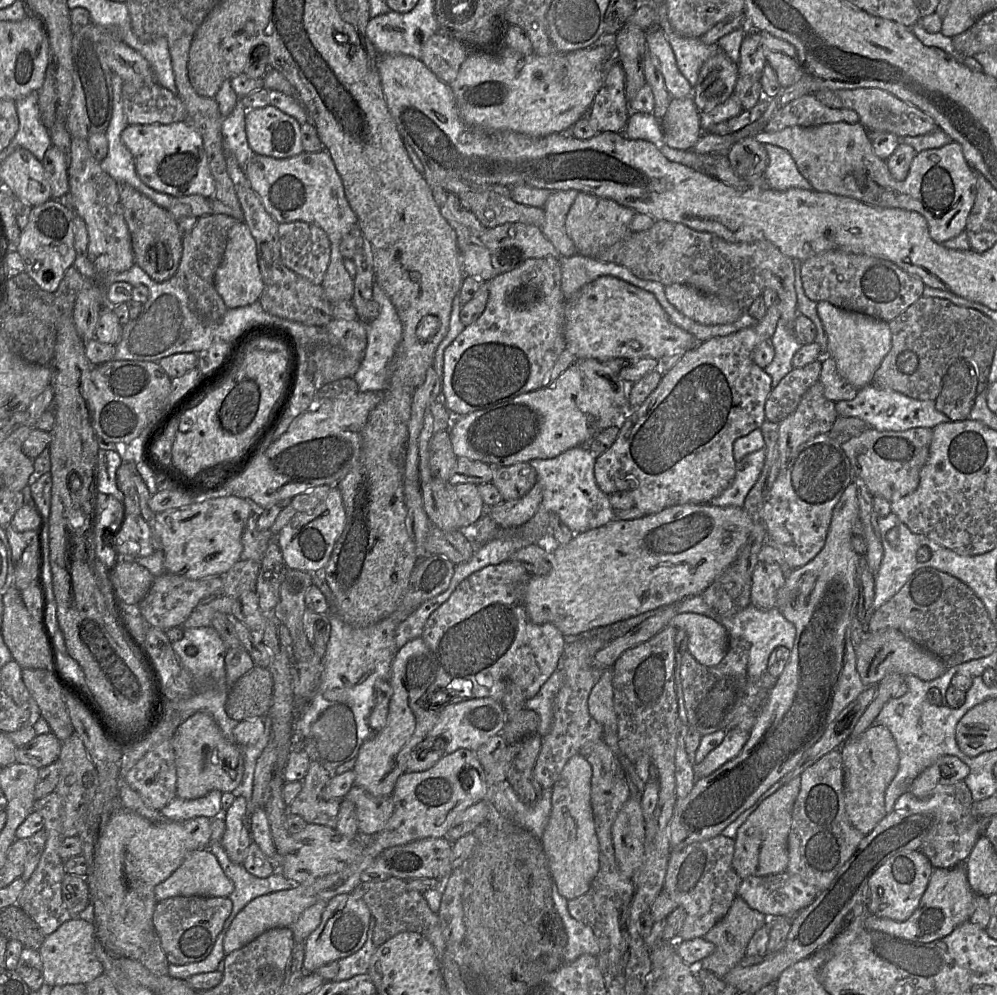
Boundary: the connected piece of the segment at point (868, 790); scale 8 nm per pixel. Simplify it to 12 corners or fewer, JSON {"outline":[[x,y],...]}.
{"outline":[[872,724],[841,748],[845,808],[864,835],[887,815],[896,741]]}

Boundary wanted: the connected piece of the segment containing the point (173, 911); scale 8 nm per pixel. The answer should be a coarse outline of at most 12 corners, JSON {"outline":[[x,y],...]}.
{"outline":[[229,897],[158,902],[153,924],[169,964],[211,953]]}

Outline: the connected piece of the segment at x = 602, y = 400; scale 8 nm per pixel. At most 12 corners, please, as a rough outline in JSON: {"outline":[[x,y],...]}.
{"outline":[[576,359],[549,386],[455,416],[457,457],[492,467],[587,446],[633,409]]}

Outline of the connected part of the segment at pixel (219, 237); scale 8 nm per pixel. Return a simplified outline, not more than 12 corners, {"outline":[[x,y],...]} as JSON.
{"outline":[[228,215],[198,218],[182,237],[175,275],[205,326],[228,310],[214,276],[224,257]]}

